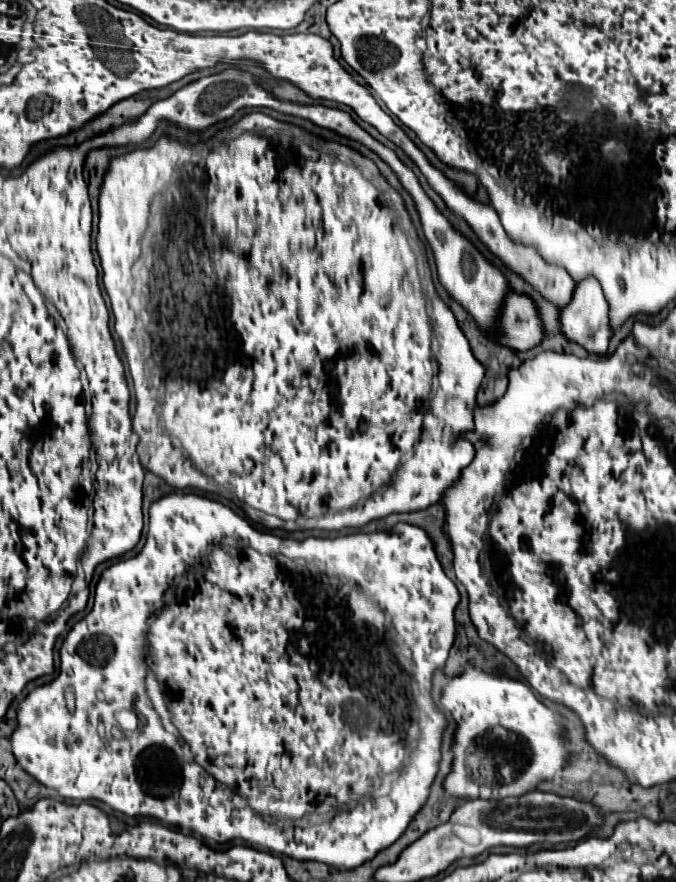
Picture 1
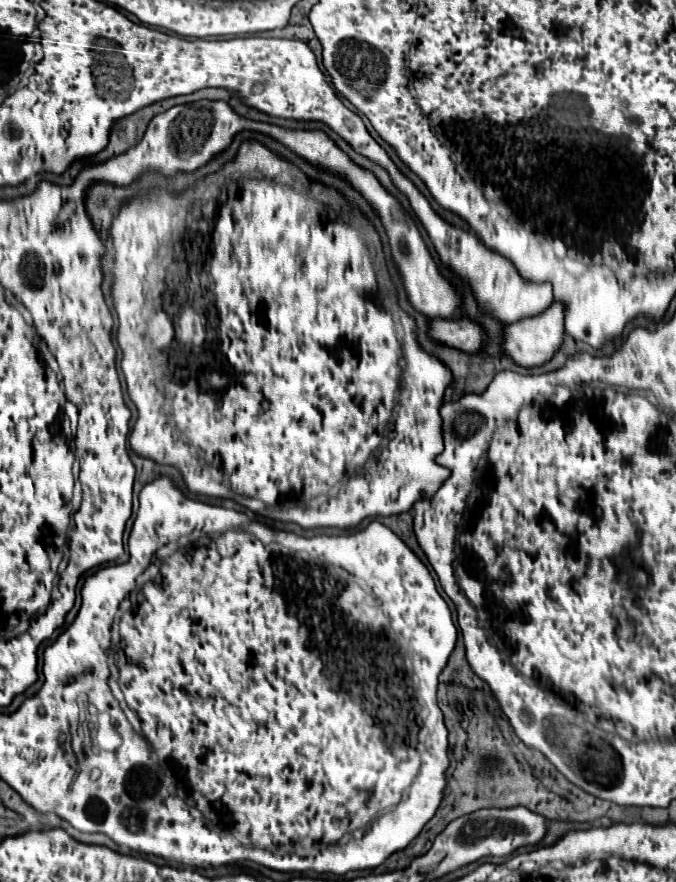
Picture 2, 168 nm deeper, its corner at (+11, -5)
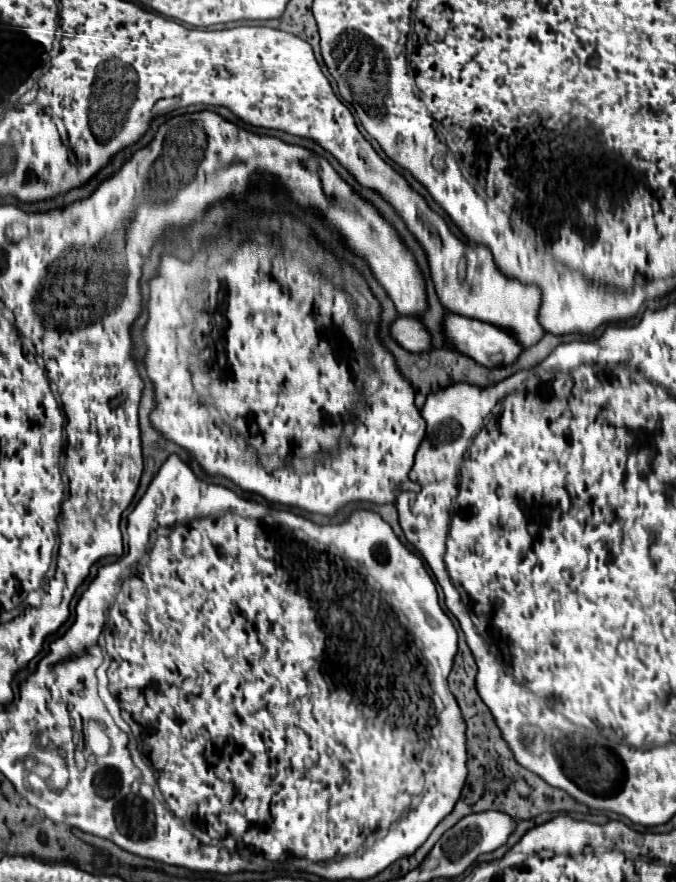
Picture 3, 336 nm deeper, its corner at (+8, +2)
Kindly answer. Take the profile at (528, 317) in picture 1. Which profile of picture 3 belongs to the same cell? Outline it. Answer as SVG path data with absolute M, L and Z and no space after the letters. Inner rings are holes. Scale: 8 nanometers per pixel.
M399 316L391 326L393 338L411 352L425 352L431 348L433 338L427 326L415 316Z

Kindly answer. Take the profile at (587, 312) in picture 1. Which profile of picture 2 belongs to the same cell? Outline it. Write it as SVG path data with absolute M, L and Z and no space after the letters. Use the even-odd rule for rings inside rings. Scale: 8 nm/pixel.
M554 303L544 315L534 317L534 319L522 319L512 325L506 325L504 337L502 337L502 351L506 357L510 357L516 365L520 367L534 367L542 365L556 353L560 343L564 341L564 307L560 303Z

